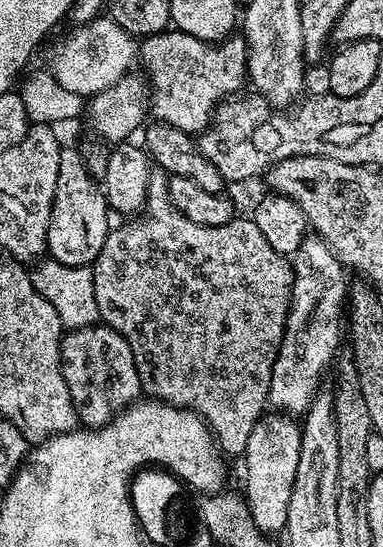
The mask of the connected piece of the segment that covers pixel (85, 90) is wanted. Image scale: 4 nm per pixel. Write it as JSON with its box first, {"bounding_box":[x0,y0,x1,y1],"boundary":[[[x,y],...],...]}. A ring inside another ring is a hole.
{"bounding_box":[48,17,136,97],"boundary":[[[99,17],[84,25],[70,29],[59,41],[50,55],[48,71],[54,79],[71,93],[89,97],[116,85],[136,63],[136,39],[128,34],[116,21],[109,17]]]}

